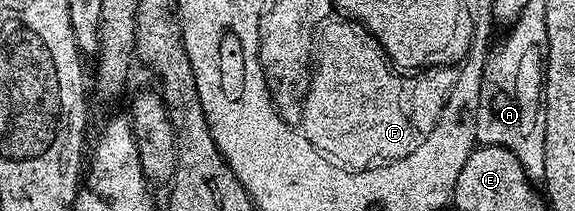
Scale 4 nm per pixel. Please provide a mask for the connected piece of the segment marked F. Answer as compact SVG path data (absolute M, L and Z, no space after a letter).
M329 16L324 20L328 26L324 26L324 30L315 30L314 33L314 53L310 58L308 95L304 97L304 115L298 123L304 138L325 158L331 158L337 166L343 166L344 169L351 171L371 170L373 166L387 166L389 162L397 162L410 156L410 152L414 152L414 148L418 148L418 144L422 144L422 140L426 140L426 136L430 136L430 132L436 127L436 122L444 111L446 100L452 95L457 71L451 65L441 65L439 68L428 68L423 72L397 72L390 65L389 58L378 44L378 40L361 22L353 22L351 18L343 16Z

